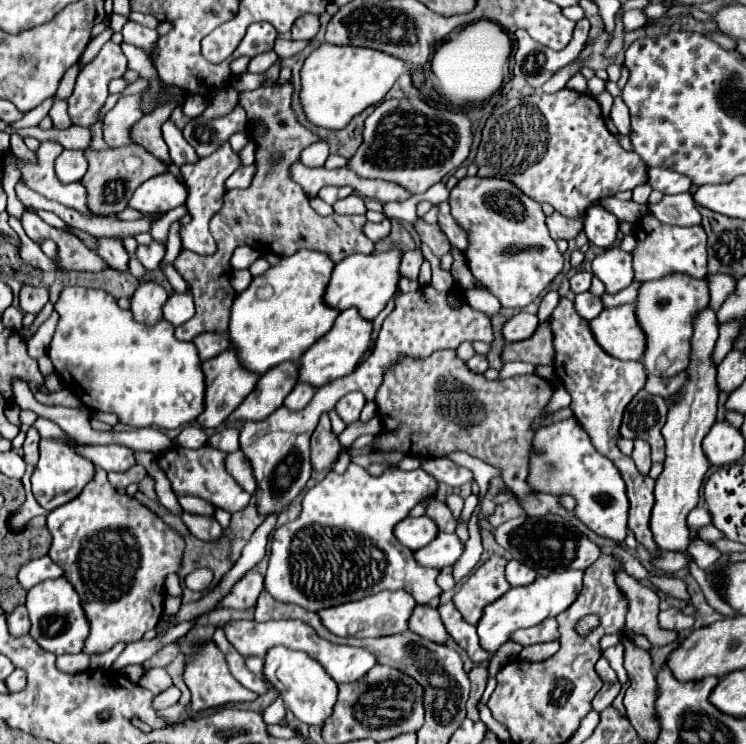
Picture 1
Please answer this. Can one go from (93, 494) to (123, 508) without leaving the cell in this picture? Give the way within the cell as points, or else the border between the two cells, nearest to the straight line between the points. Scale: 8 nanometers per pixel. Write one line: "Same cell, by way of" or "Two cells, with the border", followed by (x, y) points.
Same cell, by way of (108, 504)

